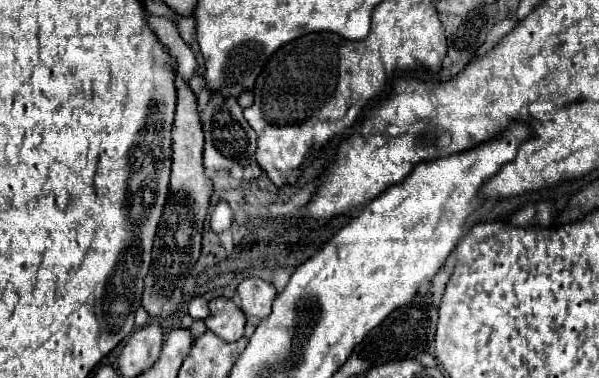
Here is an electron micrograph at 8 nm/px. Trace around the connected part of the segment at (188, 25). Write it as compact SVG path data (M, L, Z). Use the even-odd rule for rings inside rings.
M176 17L176 25L186 43L194 41L194 19L192 17Z

